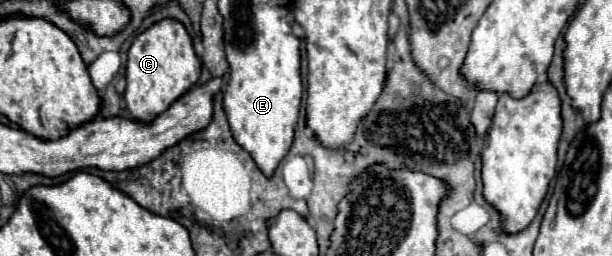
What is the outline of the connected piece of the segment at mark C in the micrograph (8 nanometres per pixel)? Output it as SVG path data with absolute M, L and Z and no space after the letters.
M162 19L150 29L140 33L130 51L126 63L126 109L138 121L152 121L156 115L166 111L178 97L182 97L200 77L202 59L194 51L194 43L186 27L176 19Z

